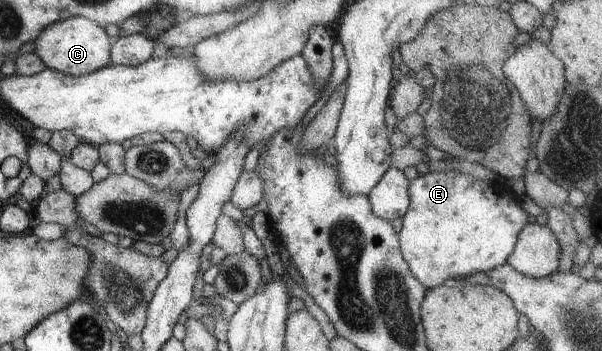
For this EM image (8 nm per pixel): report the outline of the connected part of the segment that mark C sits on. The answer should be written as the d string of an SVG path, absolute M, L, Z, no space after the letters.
M71 16L69 19L61 20L48 25L38 36L35 53L46 67L70 76L86 76L101 68L111 65L110 51L113 39L107 35L104 27L97 25L93 20L83 16Z

